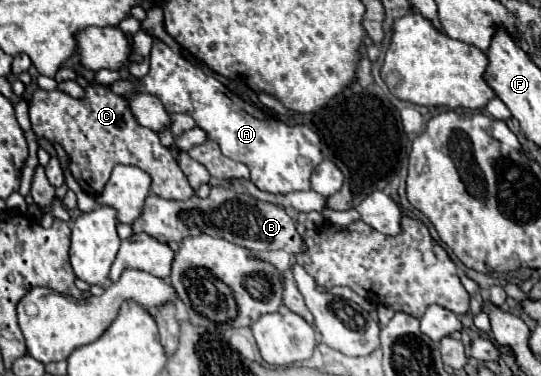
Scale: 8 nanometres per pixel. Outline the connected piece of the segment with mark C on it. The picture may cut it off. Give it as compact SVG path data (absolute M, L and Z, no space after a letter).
M76 76L76 80L84 88L84 98L38 88L30 100L30 122L38 138L56 140L64 146L72 160L72 176L86 194L98 196L104 190L112 168L116 164L130 164L152 176L154 194L168 200L186 200L194 196L194 190L172 152L160 144L154 130L144 128L134 120L128 102L122 96L110 92L110 88L88 82L84 76Z

